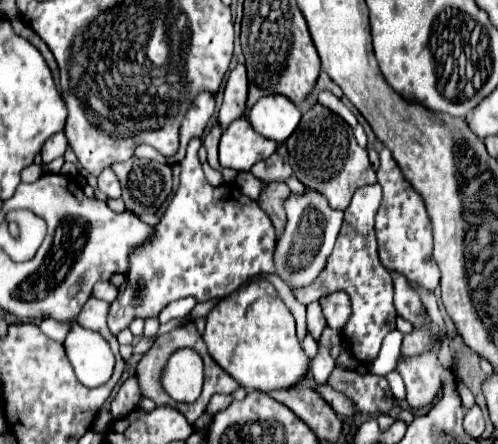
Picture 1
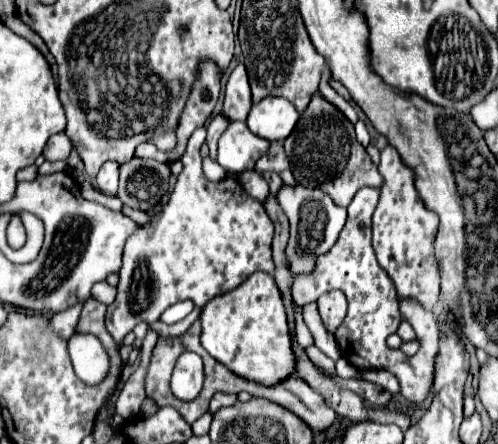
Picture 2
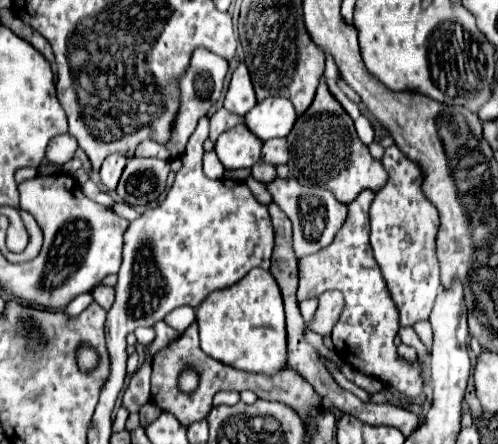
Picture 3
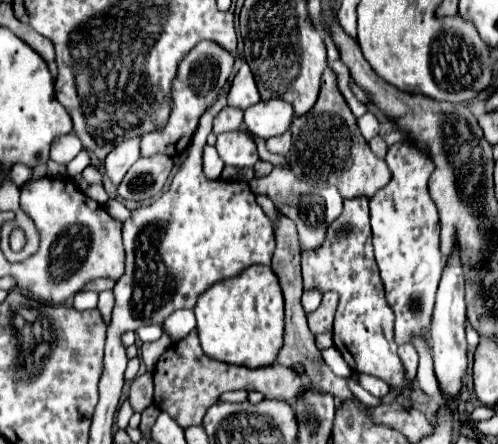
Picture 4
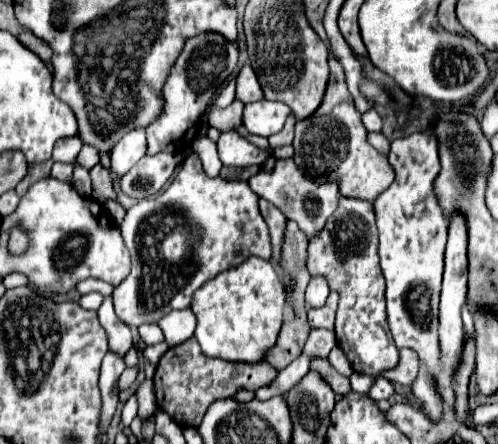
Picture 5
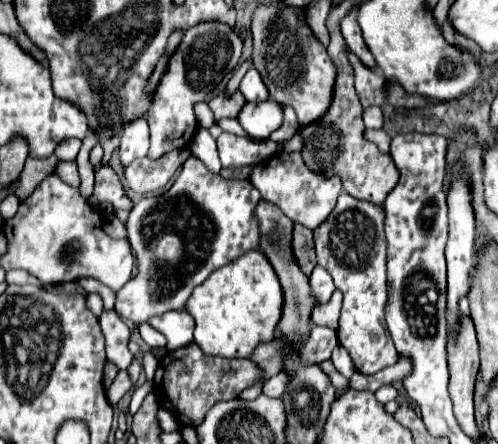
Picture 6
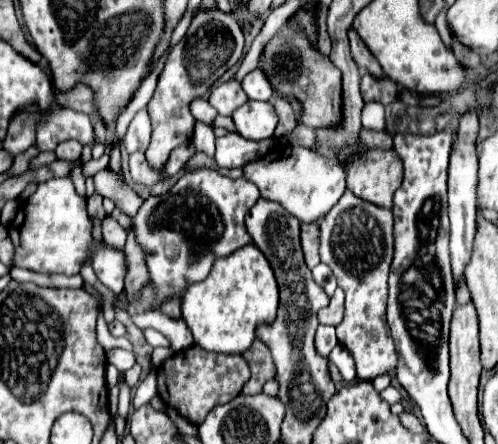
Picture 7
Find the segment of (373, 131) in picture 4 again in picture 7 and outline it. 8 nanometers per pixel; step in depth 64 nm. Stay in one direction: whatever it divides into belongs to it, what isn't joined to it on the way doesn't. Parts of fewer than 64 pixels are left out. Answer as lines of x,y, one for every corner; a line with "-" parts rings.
366,102
362,108
362,126
384,130
384,106
378,102

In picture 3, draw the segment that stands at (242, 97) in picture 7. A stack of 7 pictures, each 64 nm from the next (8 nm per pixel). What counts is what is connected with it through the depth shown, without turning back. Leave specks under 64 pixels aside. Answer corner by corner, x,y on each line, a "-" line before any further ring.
226,108
216,110
210,118
210,140
214,142
222,132
226,132
226,130
230,130
230,128
242,124
242,122
244,122
242,116
236,116
236,114
228,112

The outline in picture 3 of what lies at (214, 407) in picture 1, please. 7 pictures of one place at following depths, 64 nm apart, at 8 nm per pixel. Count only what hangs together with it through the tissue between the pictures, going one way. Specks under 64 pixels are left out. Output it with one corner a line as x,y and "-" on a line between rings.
218,392
214,396
214,406
220,404
236,404
240,400
240,392

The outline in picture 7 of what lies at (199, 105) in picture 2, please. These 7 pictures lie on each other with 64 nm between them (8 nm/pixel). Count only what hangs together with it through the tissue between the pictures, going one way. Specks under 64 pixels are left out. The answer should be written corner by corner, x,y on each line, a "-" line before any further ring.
202,8
200,12
196,12
184,38
170,48
166,64
158,78
156,92
148,104
152,118
152,140
146,150
146,160
148,164
152,164
152,168
164,168
164,160
168,160
170,152
176,146
192,140
194,116
190,114
190,102
210,92
212,84
242,58
242,48
242,28
232,14
216,8

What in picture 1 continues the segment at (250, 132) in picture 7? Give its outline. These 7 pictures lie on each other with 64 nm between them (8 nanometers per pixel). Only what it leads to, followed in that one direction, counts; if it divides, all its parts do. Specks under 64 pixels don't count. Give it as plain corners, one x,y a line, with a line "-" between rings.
280,94
260,98
248,112
250,126
274,142
284,142
296,130
300,116
300,110

